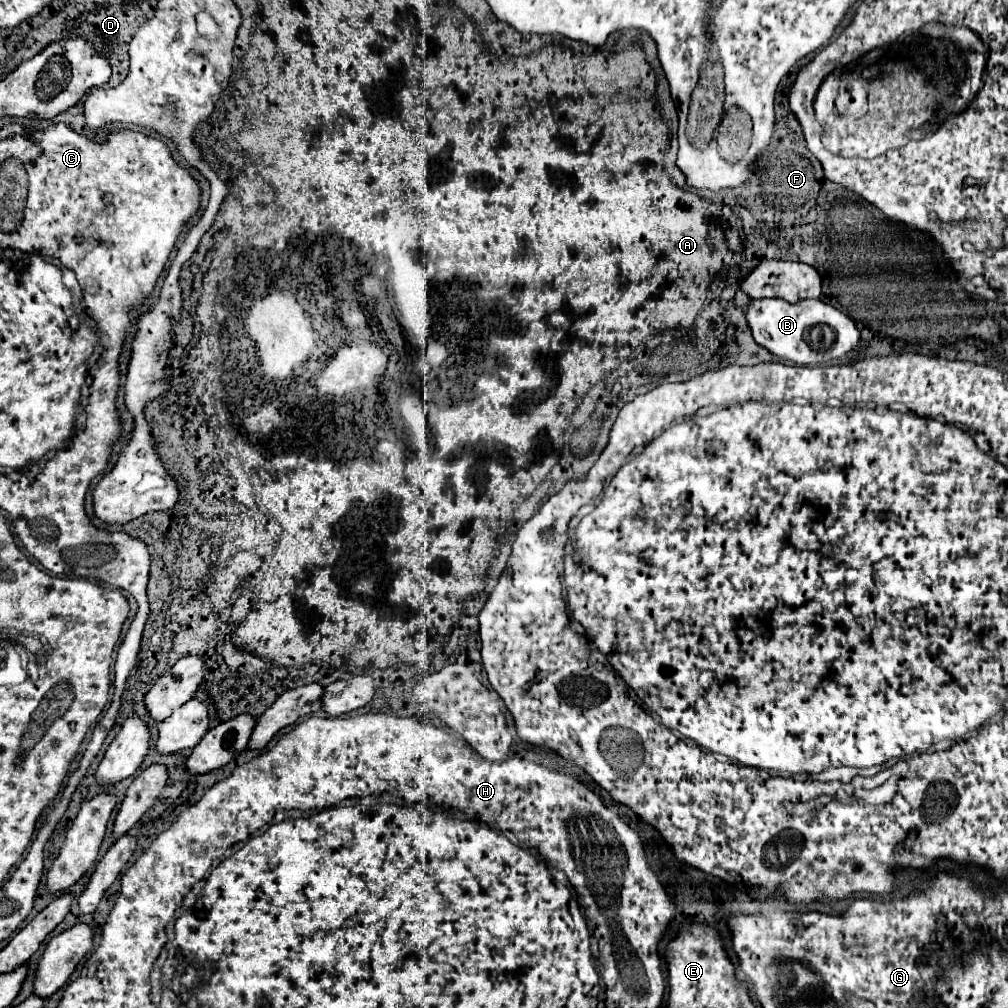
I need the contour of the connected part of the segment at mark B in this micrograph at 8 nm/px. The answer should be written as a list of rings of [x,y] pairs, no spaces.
[[[752,299],[744,309],[744,315],[758,345],[796,365],[828,363],[830,359],[846,355],[860,343],[860,331],[856,329],[854,321],[840,313],[836,307],[818,299],[798,303],[788,303],[780,299]]]

